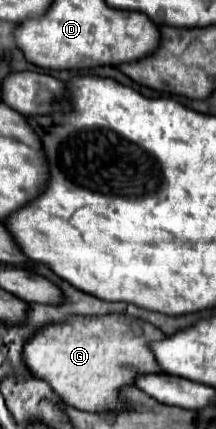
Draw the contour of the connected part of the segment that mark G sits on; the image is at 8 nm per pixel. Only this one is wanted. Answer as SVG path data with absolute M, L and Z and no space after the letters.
M132 316L72 318L66 324L50 326L32 336L24 348L24 364L36 378L46 380L68 406L104 412L106 408L118 408L118 388L134 386L134 380L142 374L164 372L150 348L152 342L164 338L164 332Z

